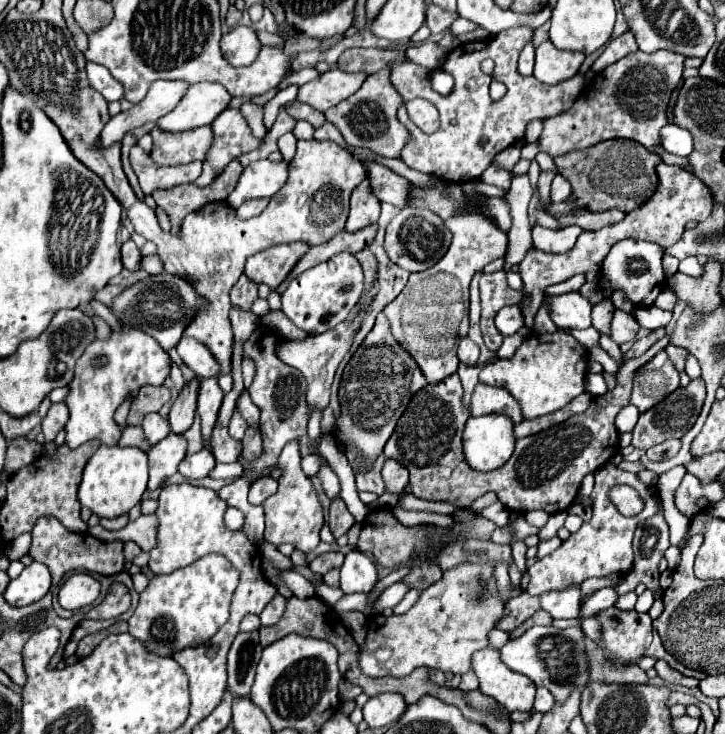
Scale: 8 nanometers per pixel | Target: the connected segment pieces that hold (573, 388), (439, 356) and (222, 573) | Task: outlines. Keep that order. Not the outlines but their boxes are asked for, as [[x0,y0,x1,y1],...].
[[479,333,587,419],[383,193,507,383],[129,555,239,657]]

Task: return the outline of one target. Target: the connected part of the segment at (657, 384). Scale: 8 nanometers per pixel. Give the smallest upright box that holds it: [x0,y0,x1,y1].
[631,349,679,411]

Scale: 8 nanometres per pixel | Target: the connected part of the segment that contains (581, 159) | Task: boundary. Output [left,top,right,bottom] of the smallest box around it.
[555,139,661,213]

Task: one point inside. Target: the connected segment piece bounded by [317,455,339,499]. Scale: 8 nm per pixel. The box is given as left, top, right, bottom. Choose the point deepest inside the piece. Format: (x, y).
(329, 480)

